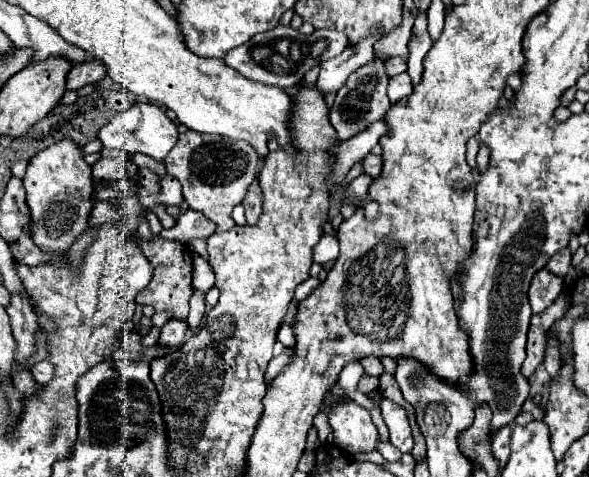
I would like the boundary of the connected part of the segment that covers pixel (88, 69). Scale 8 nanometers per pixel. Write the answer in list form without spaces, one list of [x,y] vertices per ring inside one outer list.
[[[91,58],[87,60],[87,64],[77,64],[69,70],[69,76],[67,76],[67,90],[79,90],[81,86],[85,84],[93,84],[97,80],[103,80],[107,74],[105,74],[105,68],[103,64],[99,64],[97,58]]]

